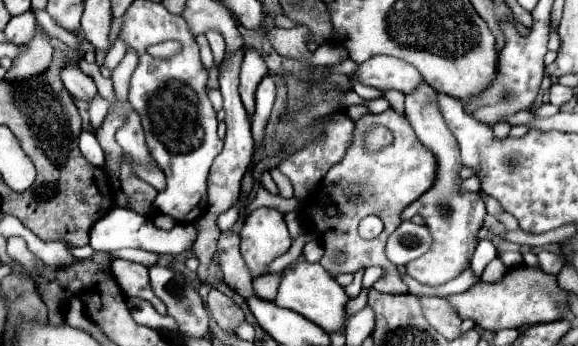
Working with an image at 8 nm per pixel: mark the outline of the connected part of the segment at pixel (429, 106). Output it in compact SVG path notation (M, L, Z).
M421 82L419 88L409 92L405 96L405 114L417 138L437 156L437 164L439 164L439 176L433 188L427 190L419 200L411 202L401 214L402 222L411 219L415 214L421 214L433 234L431 250L419 256L417 260L409 262L405 268L407 268L407 274L415 278L417 282L427 284L427 286L439 286L439 284L453 280L469 266L471 254L475 252L477 240L479 240L477 232L483 226L483 218L487 210L485 210L485 202L481 194L459 194L457 192L459 190L459 168L461 168L459 146L441 116L435 88L429 88L429 84Z

